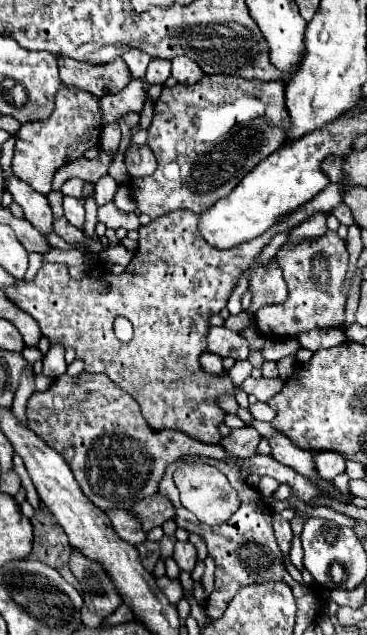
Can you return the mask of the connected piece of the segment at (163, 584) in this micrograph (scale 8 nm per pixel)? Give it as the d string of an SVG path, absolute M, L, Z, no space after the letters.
M166 575L162 577L156 578L156 584L166 596L168 596L168 600L170 600L170 604L178 604L180 602L180 598L184 596L184 592L182 592L182 586L180 586L180 580L178 578L172 580L168 578Z

